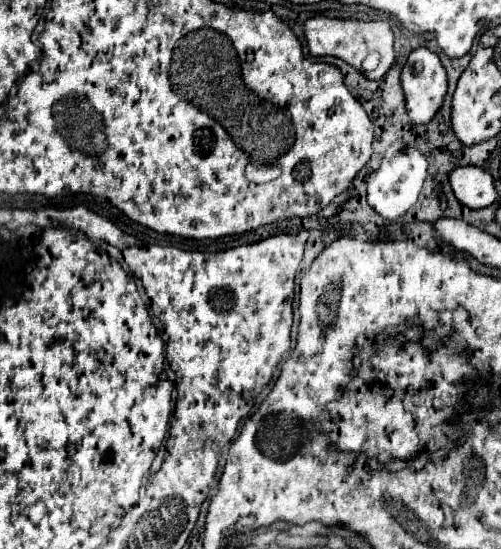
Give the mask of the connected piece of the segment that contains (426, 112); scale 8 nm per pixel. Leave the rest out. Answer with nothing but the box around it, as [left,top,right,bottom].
[402,48,448,124]

